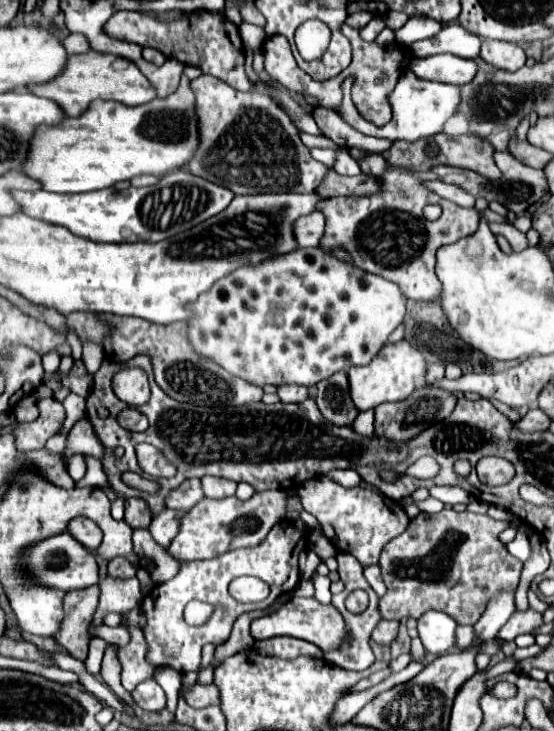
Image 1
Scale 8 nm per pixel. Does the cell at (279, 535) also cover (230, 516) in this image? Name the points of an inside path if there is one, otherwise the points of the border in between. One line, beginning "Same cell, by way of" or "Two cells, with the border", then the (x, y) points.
Two cells, with the border (179, 561), (212, 559), (220, 557), (230, 550), (259, 546), (266, 539), (270, 530), (278, 522), (285, 519)

